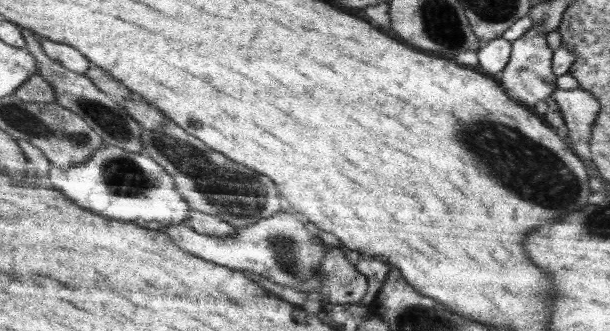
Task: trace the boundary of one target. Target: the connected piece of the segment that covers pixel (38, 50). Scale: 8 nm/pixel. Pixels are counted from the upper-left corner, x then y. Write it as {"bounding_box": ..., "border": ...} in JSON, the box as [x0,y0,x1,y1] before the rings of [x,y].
{"bounding_box":[21,27,144,153],"border":[[[21,27],[24,34],[26,47],[35,57],[37,75],[47,80],[55,88],[55,101],[61,107],[76,112],[88,122],[89,127],[94,128],[103,138],[104,143],[113,147],[124,148],[125,151],[143,153],[144,144],[141,143],[141,127],[137,120],[133,119],[124,106],[107,93],[103,93],[95,84],[80,72],[69,71],[64,65],[53,60],[42,48],[41,39],[27,27]]]}

